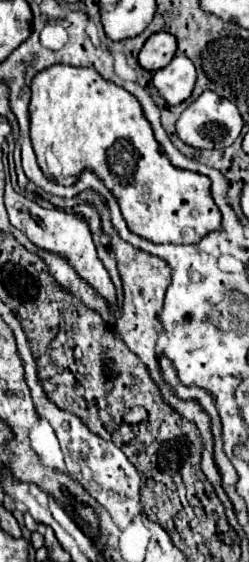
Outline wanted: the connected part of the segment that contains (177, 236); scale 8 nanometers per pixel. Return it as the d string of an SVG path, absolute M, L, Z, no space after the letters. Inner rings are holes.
M52 65L32 79L30 137L44 173L48 173L44 155L48 147L62 165L62 185L72 185L82 169L92 169L116 195L130 231L152 243L198 243L208 233L222 231L222 213L212 199L210 177L188 169L176 169L162 153L140 109L140 101L126 89L112 85L112 81L104 81L104 77L90 67Z

